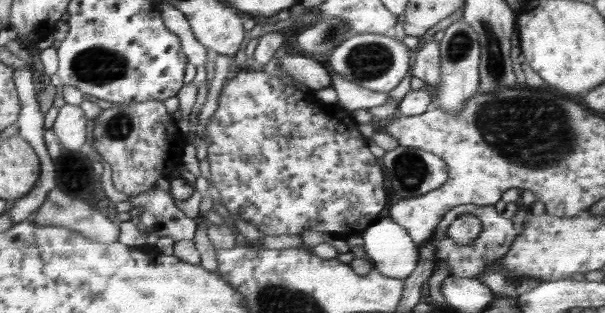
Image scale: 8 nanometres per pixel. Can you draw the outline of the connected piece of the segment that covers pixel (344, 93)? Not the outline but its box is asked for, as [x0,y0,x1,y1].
[331,73,389,112]

